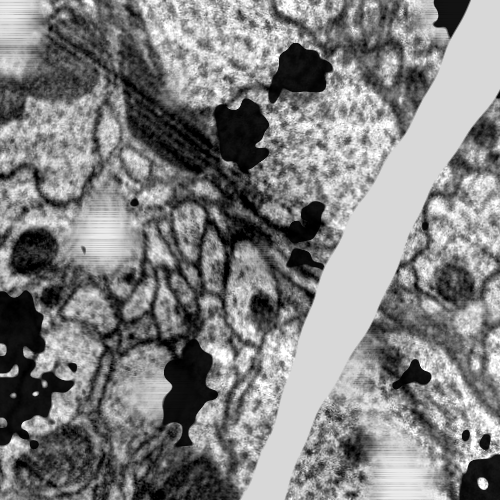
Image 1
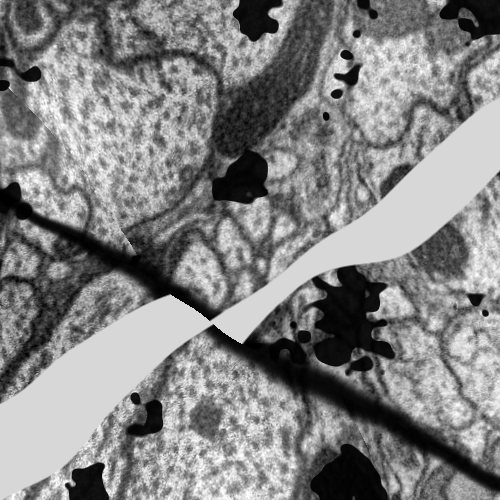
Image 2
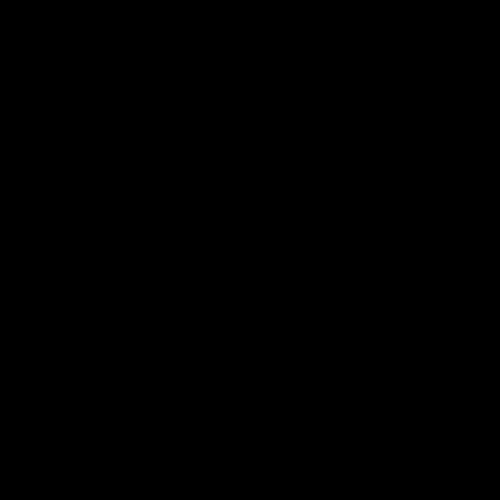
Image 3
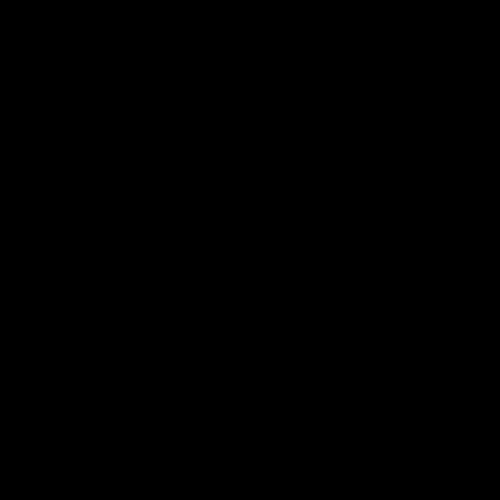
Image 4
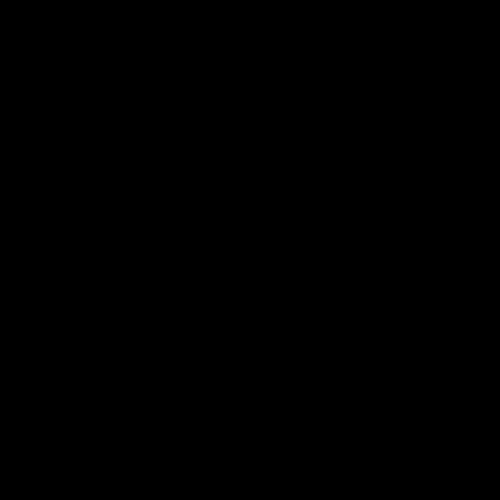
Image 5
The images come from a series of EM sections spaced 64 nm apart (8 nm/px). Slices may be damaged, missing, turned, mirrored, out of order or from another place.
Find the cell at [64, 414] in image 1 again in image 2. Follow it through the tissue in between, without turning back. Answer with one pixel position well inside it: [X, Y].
[410, 357]

